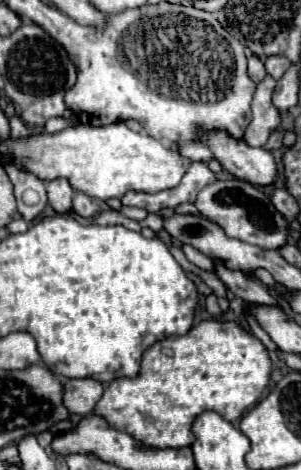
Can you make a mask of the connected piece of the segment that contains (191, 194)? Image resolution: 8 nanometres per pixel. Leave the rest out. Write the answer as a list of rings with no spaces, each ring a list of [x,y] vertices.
[[[193,162],[175,188],[169,188],[169,190],[163,190],[163,192],[157,192],[157,194],[145,194],[145,192],[129,190],[129,192],[123,194],[121,202],[125,206],[145,208],[147,212],[157,212],[161,208],[177,208],[179,204],[193,202],[197,198],[197,194],[213,182],[217,182],[217,178],[207,168],[207,164]]]

